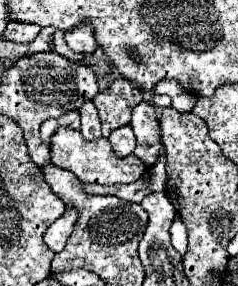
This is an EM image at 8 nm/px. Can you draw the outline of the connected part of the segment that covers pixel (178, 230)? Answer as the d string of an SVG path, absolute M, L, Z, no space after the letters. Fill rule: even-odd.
M174 218L172 226L170 226L170 234L172 234L172 246L180 252L180 254L186 254L188 249L188 236L185 224L182 218Z

